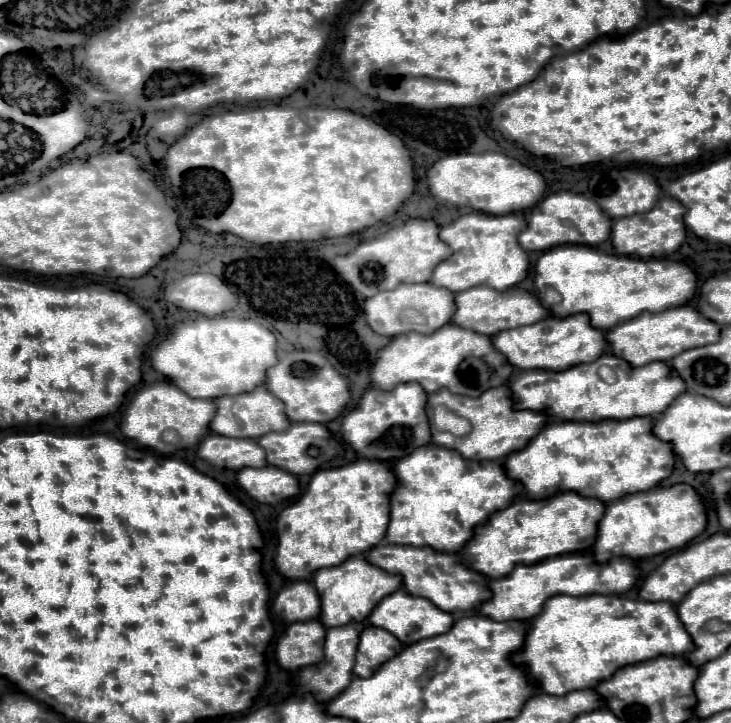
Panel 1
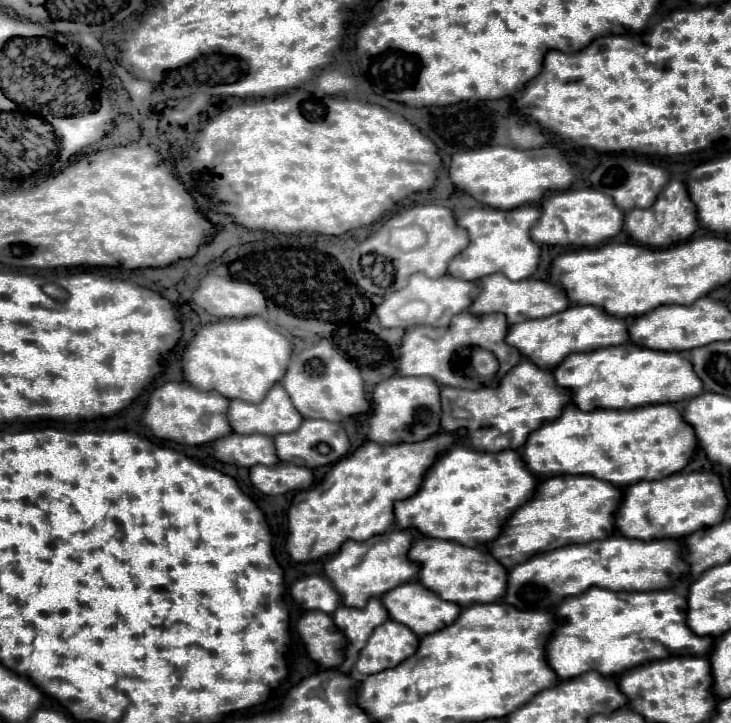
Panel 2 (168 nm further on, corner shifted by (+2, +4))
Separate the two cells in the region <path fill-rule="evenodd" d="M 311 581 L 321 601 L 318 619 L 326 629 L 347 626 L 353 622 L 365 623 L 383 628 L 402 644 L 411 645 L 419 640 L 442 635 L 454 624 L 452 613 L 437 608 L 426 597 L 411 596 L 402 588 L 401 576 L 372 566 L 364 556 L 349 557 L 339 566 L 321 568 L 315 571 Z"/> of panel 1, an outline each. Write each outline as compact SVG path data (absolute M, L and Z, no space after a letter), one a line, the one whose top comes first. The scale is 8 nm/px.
M364 556L349 557L339 566L321 568L315 571L311 581L321 601L318 619L326 629L347 626L353 622L365 623L380 600L402 588L401 576L389 574L382 568L372 566Z
M400 588L389 596L385 596L375 605L365 624L383 628L383 630L393 634L402 644L411 645L419 640L448 632L454 624L454 618L451 614L437 608L430 600L426 600L426 597L411 596L405 589Z

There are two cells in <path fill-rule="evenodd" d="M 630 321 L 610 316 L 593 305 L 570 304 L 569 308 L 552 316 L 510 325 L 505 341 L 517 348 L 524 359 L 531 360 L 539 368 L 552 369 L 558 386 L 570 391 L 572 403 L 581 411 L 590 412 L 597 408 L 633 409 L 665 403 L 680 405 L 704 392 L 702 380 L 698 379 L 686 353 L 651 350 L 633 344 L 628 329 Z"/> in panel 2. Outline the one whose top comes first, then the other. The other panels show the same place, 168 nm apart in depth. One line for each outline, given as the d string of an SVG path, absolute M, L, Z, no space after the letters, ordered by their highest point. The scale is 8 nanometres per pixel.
M570 304L569 308L552 316L510 325L505 341L517 348L524 359L531 360L539 368L555 369L570 354L628 343L630 321L610 316L593 305Z
M630 341L570 354L552 371L558 386L567 388L572 403L585 412L597 408L633 409L651 404L680 405L704 392L702 380L698 379L686 353L651 350Z

